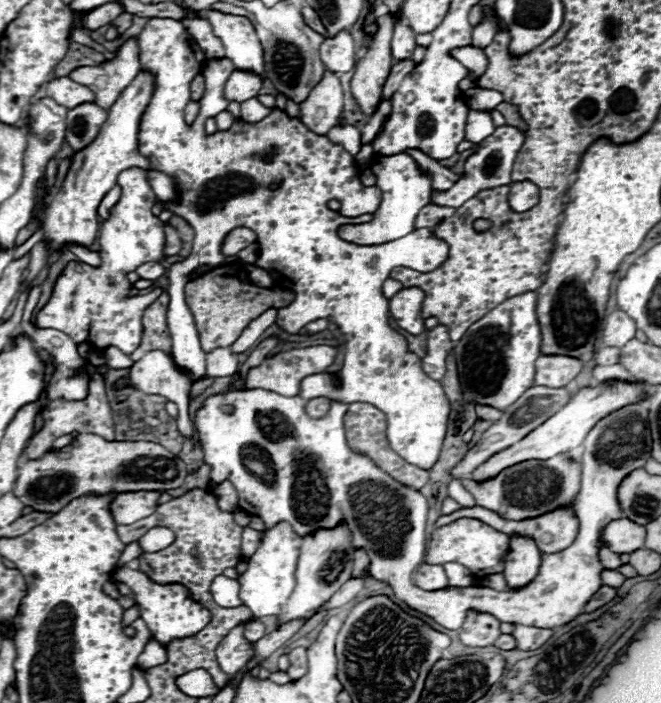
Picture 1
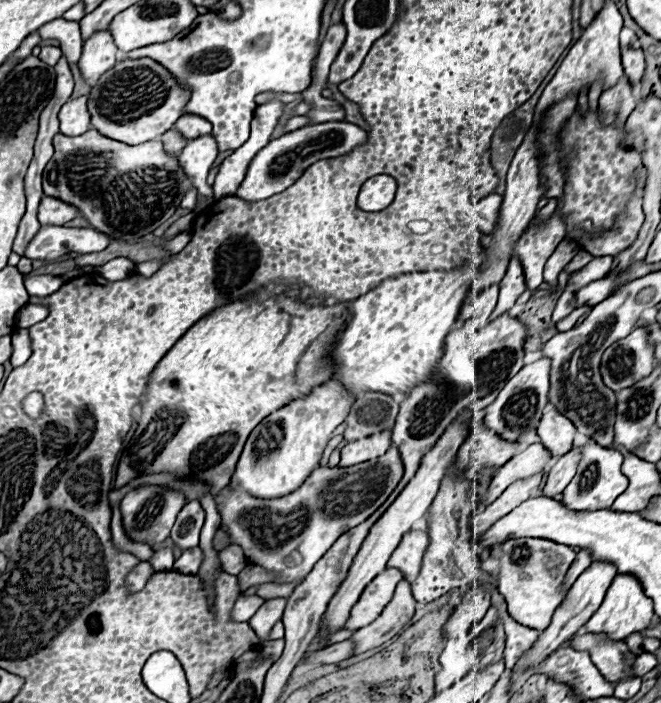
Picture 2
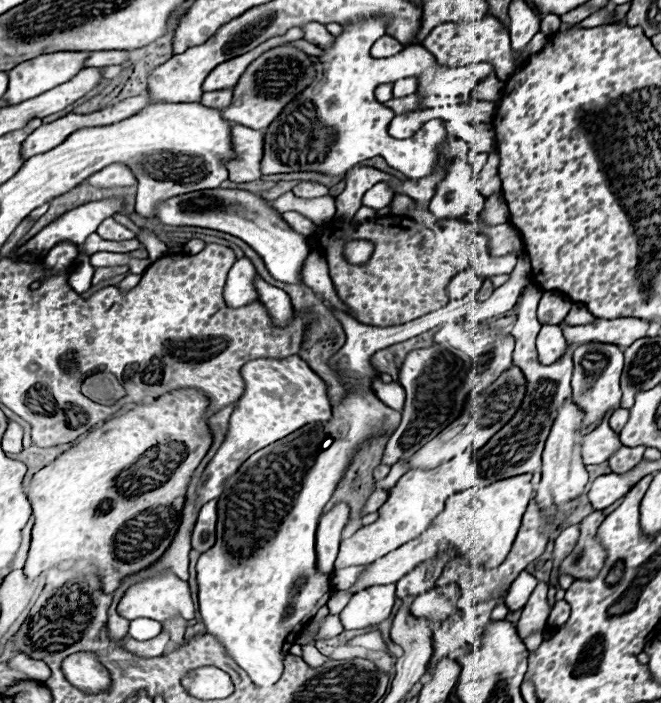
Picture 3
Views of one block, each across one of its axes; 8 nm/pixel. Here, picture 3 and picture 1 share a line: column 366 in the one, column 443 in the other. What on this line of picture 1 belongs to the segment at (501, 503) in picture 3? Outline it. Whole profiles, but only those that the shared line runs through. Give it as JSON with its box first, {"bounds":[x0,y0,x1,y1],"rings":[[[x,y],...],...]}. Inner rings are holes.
{"bounds":[414,562,448,590],"rings":[[[422,562],[416,568],[414,574],[414,584],[422,590],[440,590],[448,586],[448,578],[444,572],[444,566],[436,566],[436,564],[426,564]]]}

